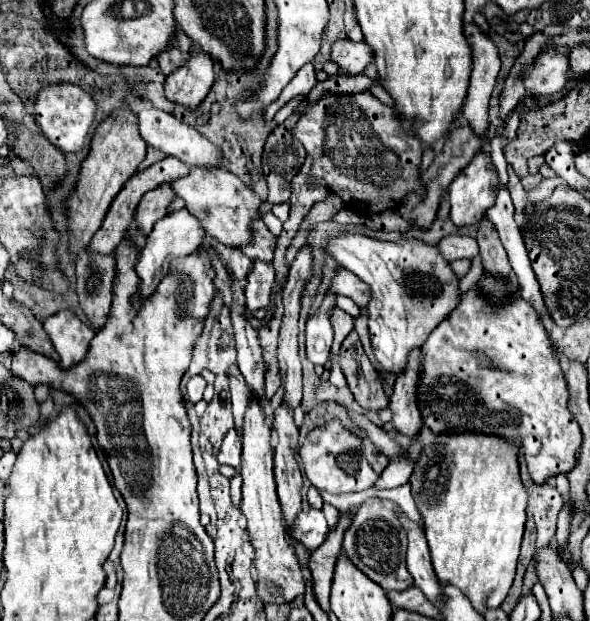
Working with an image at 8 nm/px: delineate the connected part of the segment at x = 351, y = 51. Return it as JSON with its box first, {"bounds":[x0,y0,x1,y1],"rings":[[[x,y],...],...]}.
{"bounds":[331,41,373,73],"rings":[[[337,41],[331,51],[331,59],[345,71],[345,73],[363,73],[369,63],[373,63],[371,47],[365,41]]]}

